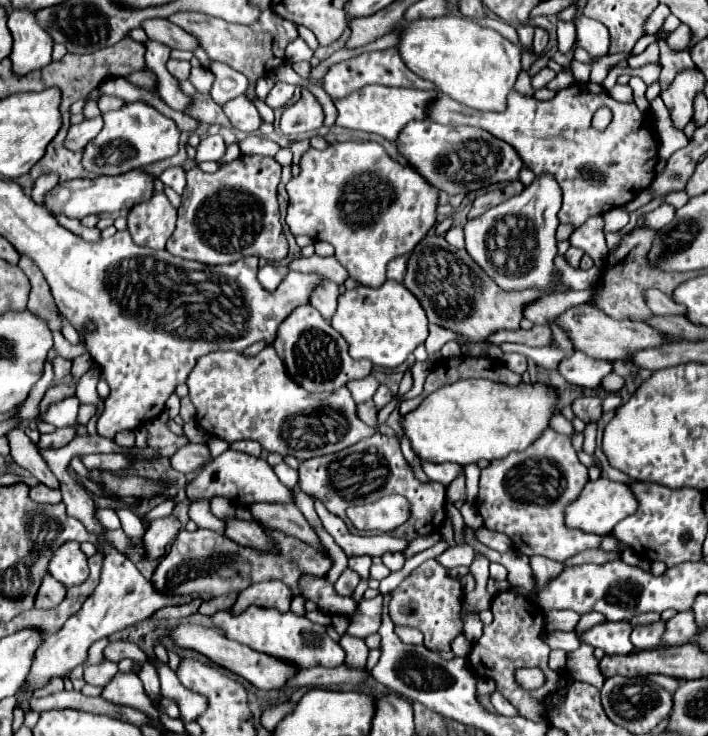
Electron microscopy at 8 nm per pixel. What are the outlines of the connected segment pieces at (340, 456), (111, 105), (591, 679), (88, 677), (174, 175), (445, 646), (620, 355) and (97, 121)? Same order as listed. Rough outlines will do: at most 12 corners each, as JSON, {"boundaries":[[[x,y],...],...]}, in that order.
{"boundaries":[[[375,432],[299,466],[299,486],[345,516],[401,494],[415,540],[445,522],[445,486],[413,476],[395,436]],[[101,96],[99,104],[101,112],[119,110],[125,100],[115,96]],[[591,646],[567,654],[567,670],[575,680],[601,688],[599,660]],[[117,664],[85,668],[85,682],[107,686],[117,674]],[[180,167],[167,169],[158,178],[165,186],[183,194],[186,172]],[[437,560],[393,592],[395,626],[419,628],[425,646],[451,652],[463,632],[463,588]],[[579,304],[553,320],[575,350],[623,360],[665,344],[645,322]],[[101,116],[73,124],[67,148],[81,152],[101,132]]]}

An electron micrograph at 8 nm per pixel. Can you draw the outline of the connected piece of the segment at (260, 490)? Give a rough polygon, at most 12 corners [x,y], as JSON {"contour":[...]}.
{"contour":[[225,450],[185,488],[243,506],[291,502],[263,458]]}

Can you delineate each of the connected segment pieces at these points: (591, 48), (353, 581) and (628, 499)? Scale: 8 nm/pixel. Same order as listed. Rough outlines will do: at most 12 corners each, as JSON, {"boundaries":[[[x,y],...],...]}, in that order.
{"boundaries":[[[591,18],[575,22],[577,42],[593,58],[609,52],[609,32]],[[345,570],[335,590],[337,594],[351,596],[361,576],[353,570]],[[607,478],[565,508],[573,530],[603,536],[635,514],[635,496]]]}

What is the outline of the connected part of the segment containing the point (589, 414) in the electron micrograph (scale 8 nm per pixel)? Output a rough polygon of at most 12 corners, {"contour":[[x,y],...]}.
{"contour":[[579,396],[571,404],[577,418],[597,422],[601,398]]}

